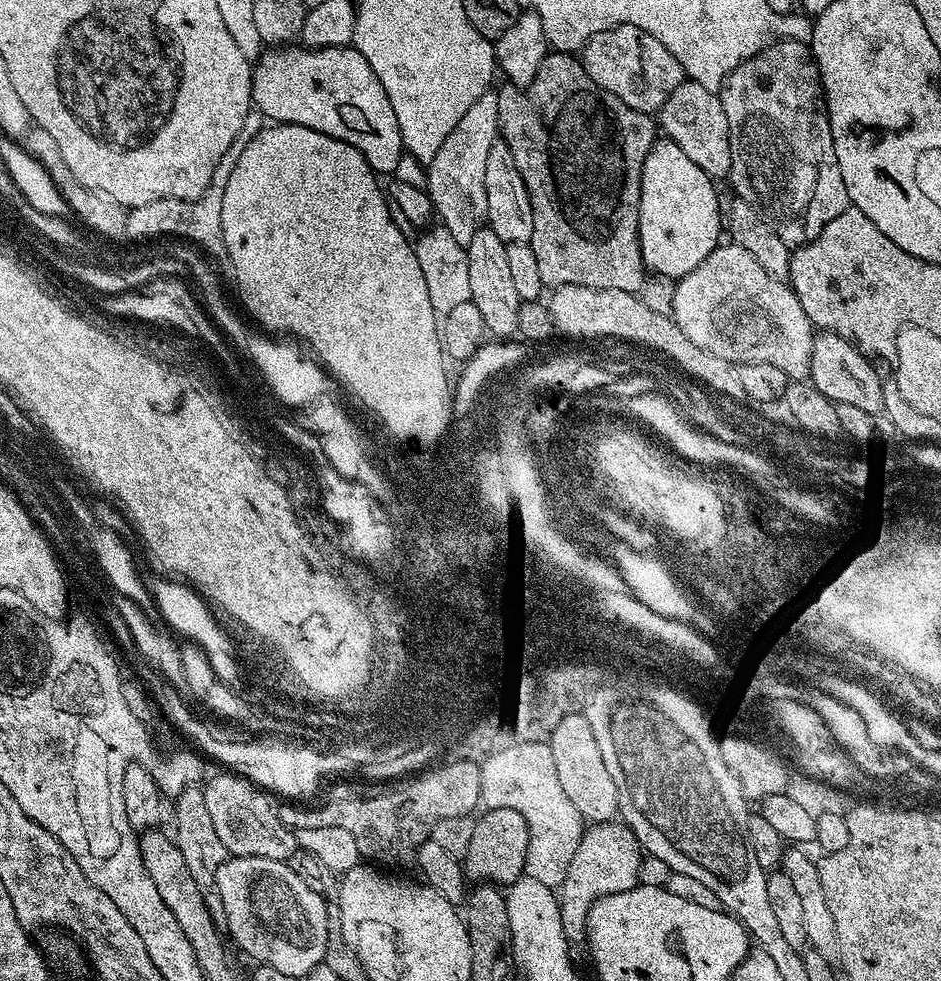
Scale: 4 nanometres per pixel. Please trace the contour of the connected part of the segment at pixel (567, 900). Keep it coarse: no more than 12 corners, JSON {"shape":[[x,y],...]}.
{"shape":[[623,822],[585,827],[558,892],[583,941],[603,896],[637,887],[642,849]]}

